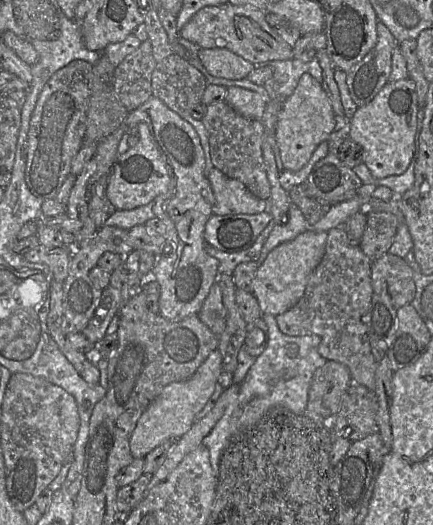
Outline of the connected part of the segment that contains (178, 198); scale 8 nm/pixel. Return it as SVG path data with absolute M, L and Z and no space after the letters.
M153 95L137 109L129 112L113 133L97 143L94 156L97 167L93 183L104 175L110 175L119 155L118 144L127 132L127 126L136 126L141 122L147 124L156 144L162 149L171 177L168 191L156 197L153 206L155 217L166 226L164 254L157 257L151 274L144 279L158 282L159 314L169 321L176 322L197 315L210 288L217 281L219 261L206 252L204 238L206 222L212 215L214 196L204 174L205 157L197 132L189 122Z

